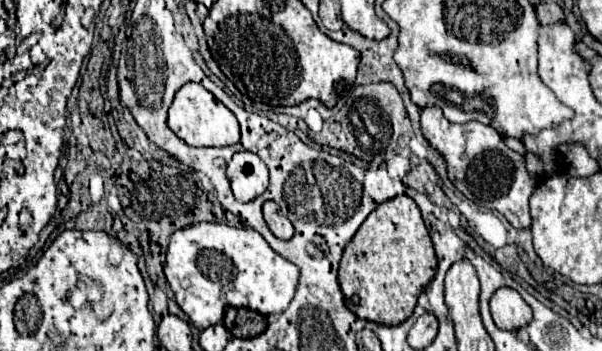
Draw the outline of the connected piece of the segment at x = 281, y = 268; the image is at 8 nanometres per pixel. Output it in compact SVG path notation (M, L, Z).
M199 223L171 235L165 277L175 293L177 305L197 329L223 321L227 307L247 307L261 315L283 313L299 283L299 267L277 251L253 229L219 223Z

